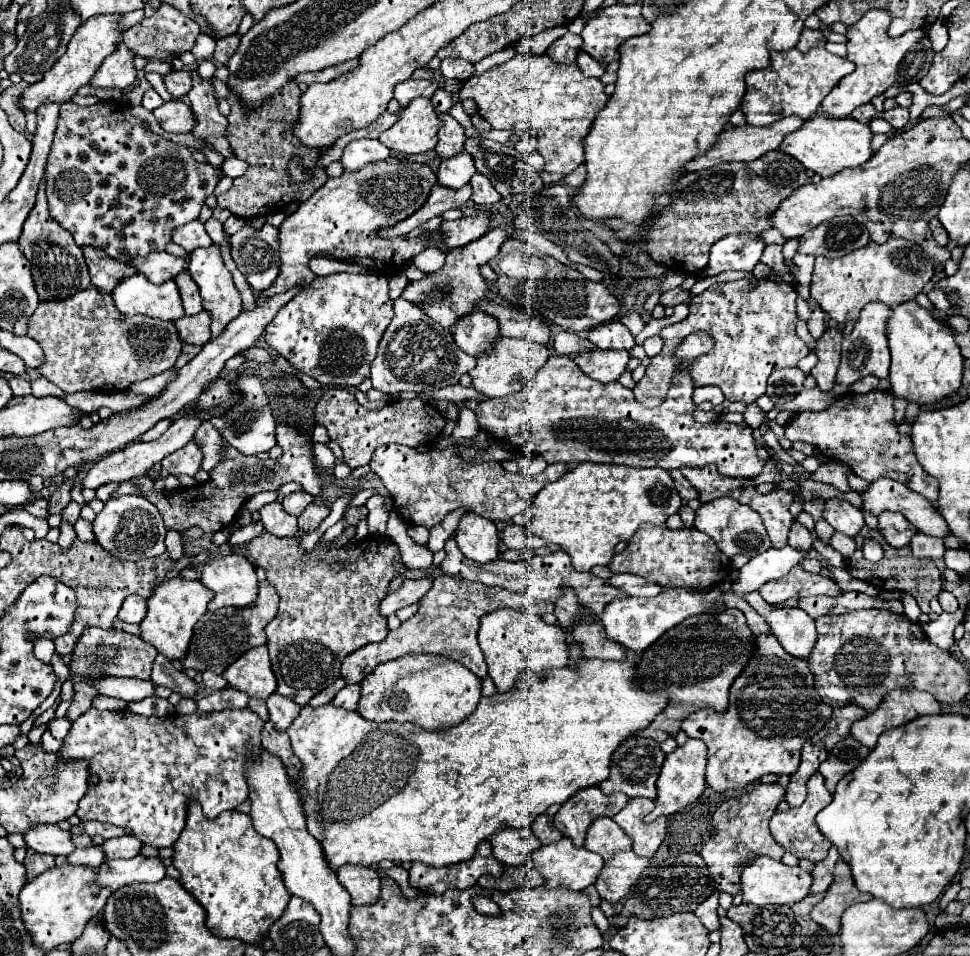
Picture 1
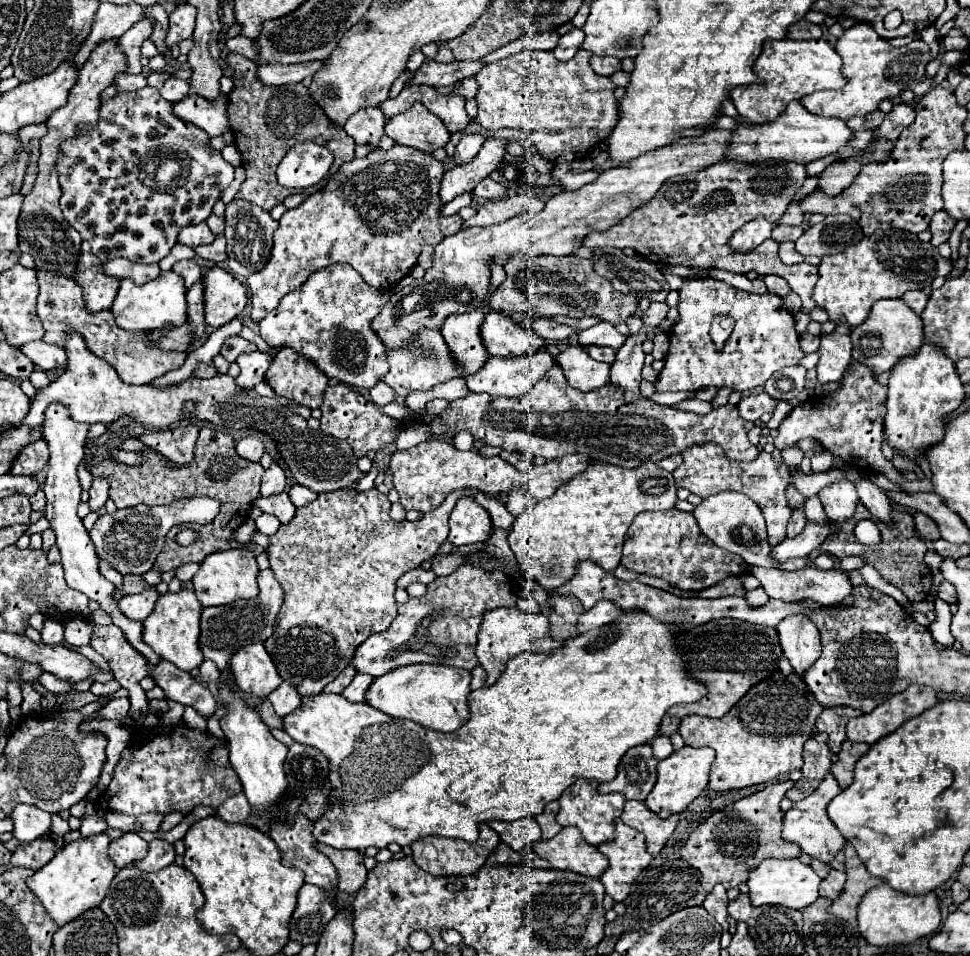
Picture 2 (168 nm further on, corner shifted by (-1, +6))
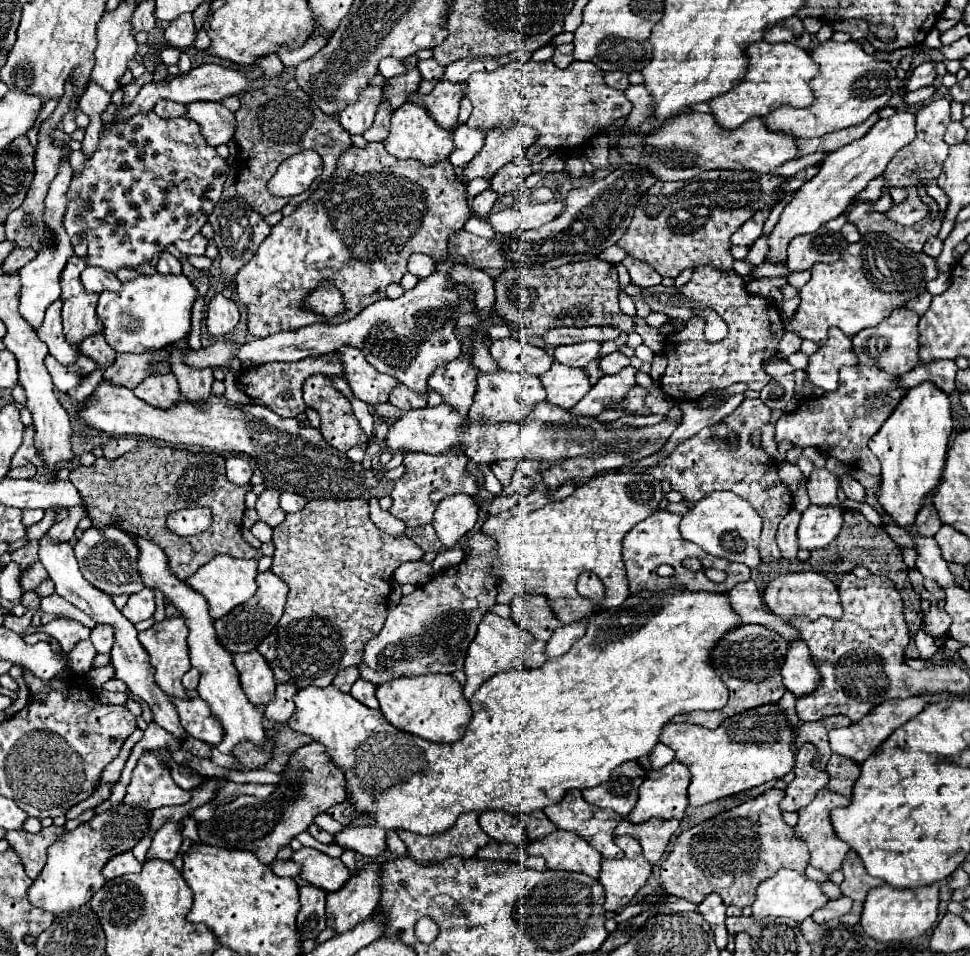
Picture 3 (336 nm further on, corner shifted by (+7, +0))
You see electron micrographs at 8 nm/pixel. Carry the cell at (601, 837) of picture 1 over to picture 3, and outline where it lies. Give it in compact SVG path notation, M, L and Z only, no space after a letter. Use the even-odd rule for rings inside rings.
M622 835L614 841L624 851L624 859L604 859L598 877L606 891L604 909L612 913L626 907L652 873L652 865L644 859L642 847L634 837Z

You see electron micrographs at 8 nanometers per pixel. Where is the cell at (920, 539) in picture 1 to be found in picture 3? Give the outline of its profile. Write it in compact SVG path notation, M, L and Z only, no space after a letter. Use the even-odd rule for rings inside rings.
M930 503L924 505L916 517L916 529L920 531L920 535L926 535L926 537L934 537L940 529L940 517L938 517L938 511L936 507L932 507Z

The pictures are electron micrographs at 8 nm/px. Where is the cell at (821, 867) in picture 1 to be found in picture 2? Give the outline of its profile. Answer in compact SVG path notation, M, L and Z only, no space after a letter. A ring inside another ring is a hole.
M830 867L828 877L822 879L822 883L820 883L820 895L828 897L828 899L836 899L840 895L840 891L842 891L844 881L846 881L846 873Z

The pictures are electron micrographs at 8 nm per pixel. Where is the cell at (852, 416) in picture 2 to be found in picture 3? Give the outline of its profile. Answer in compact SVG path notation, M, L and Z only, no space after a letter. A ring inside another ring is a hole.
M844 367L840 387L834 393L824 393L822 397L802 399L794 413L786 413L776 423L776 441L792 441L800 447L816 447L822 453L836 457L844 465L854 465L866 471L868 475L880 473L878 459L868 449L868 439L882 427L882 423L898 407L906 389L898 385L900 379L878 371L878 367ZM842 395L846 399L842 401ZM840 397L840 399L838 399Z

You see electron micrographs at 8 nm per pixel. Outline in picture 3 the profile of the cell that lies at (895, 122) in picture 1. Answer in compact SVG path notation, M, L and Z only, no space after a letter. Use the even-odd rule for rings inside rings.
M896 111L890 119L880 119L862 139L856 139L836 151L832 151L820 165L820 173L806 181L796 195L786 203L780 221L768 235L768 253L766 259L774 265L784 265L788 243L804 233L814 233L826 221L840 217L850 201L878 175L884 173L890 159L908 143L914 141L916 135L916 115L912 111Z

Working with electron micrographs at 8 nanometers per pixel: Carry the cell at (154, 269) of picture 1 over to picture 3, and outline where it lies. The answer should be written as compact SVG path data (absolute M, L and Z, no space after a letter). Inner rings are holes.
M86 267L82 271L82 283L84 283L84 289L88 293L100 293L100 291L120 291L122 289L122 283L118 281L118 277L102 267Z

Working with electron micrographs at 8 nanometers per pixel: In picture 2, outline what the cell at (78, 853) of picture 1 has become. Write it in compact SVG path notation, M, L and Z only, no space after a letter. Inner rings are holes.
M88 801L86 805L86 813L82 817L82 827L80 827L80 835L86 839L86 837L92 837L92 835L98 835L98 833L104 833L108 829L106 821L104 821L104 811L98 809L98 805L94 801Z

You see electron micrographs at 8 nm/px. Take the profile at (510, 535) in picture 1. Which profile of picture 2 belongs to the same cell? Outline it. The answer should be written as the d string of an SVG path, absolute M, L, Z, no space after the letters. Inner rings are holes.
M476 493L476 495L472 495L472 499L478 501L478 503L490 513L494 527L498 527L498 529L506 529L506 531L512 527L512 523L514 523L516 517L508 513L508 509L506 509L506 505L504 505L502 499L486 497L484 493Z

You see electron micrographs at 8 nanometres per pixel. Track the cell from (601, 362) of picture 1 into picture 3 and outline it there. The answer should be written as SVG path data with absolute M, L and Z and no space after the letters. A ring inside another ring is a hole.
M554 363L550 371L540 377L540 381L546 391L546 401L562 409L572 409L574 403L590 391L590 381L582 369L560 363Z

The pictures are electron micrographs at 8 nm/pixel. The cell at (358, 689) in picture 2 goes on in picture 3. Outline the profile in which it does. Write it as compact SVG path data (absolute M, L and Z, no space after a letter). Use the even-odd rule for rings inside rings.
M358 679L358 681L352 685L352 689L350 689L350 693L352 693L360 703L364 703L366 707L376 709L376 707L378 707L378 699L376 699L374 691L376 691L376 685L372 685L370 681L364 681L364 679Z

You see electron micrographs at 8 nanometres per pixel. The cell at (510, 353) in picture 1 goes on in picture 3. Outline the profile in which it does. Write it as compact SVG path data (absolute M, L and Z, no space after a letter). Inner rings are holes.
M498 371L498 373L480 373L478 375L478 389L474 395L474 403L468 411L468 419L476 423L504 423L504 421L522 421L530 411L546 399L546 391L542 389L542 383L534 375L526 373L510 373L510 371Z

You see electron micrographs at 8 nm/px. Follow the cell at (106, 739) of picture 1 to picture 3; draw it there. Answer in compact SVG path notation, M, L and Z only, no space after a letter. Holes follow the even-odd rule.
M146 751L132 773L132 781L128 785L124 803L152 811L164 805L184 805L188 801L190 791L180 789L172 781L166 763Z

